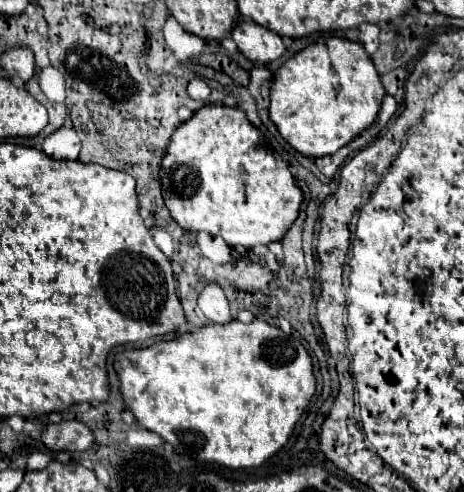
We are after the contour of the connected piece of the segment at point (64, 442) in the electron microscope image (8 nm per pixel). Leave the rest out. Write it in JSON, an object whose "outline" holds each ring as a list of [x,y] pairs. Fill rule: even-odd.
{"outline":[[[64,419],[62,423],[48,423],[42,441],[52,451],[86,451],[94,445],[94,433],[82,421]]]}

